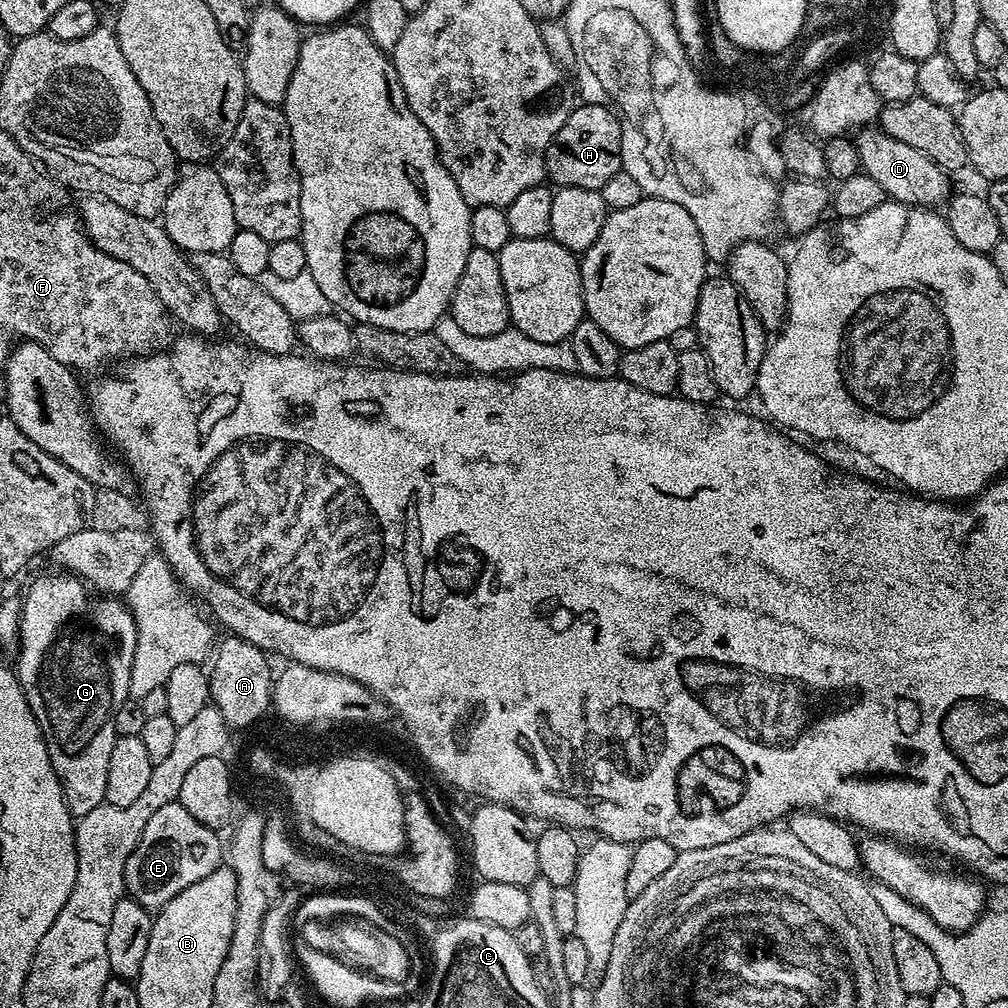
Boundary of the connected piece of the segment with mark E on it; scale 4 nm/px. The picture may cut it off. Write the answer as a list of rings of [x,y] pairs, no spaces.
[[[180,803],[167,804],[162,810],[150,814],[150,822],[140,835],[136,849],[130,854],[124,871],[124,886],[127,895],[137,900],[144,908],[159,910],[182,890],[202,882],[222,864],[222,844],[217,829],[202,826]]]

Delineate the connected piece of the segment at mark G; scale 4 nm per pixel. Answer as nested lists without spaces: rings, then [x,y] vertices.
[[[60,575],[64,576],[44,576],[34,581],[28,593],[22,596],[18,679],[40,731],[44,733],[68,812],[79,818],[105,803],[106,770],[110,770],[110,750],[114,750],[117,737],[114,714],[130,696],[128,687],[136,649],[136,623],[123,599],[91,600],[81,577]]]

